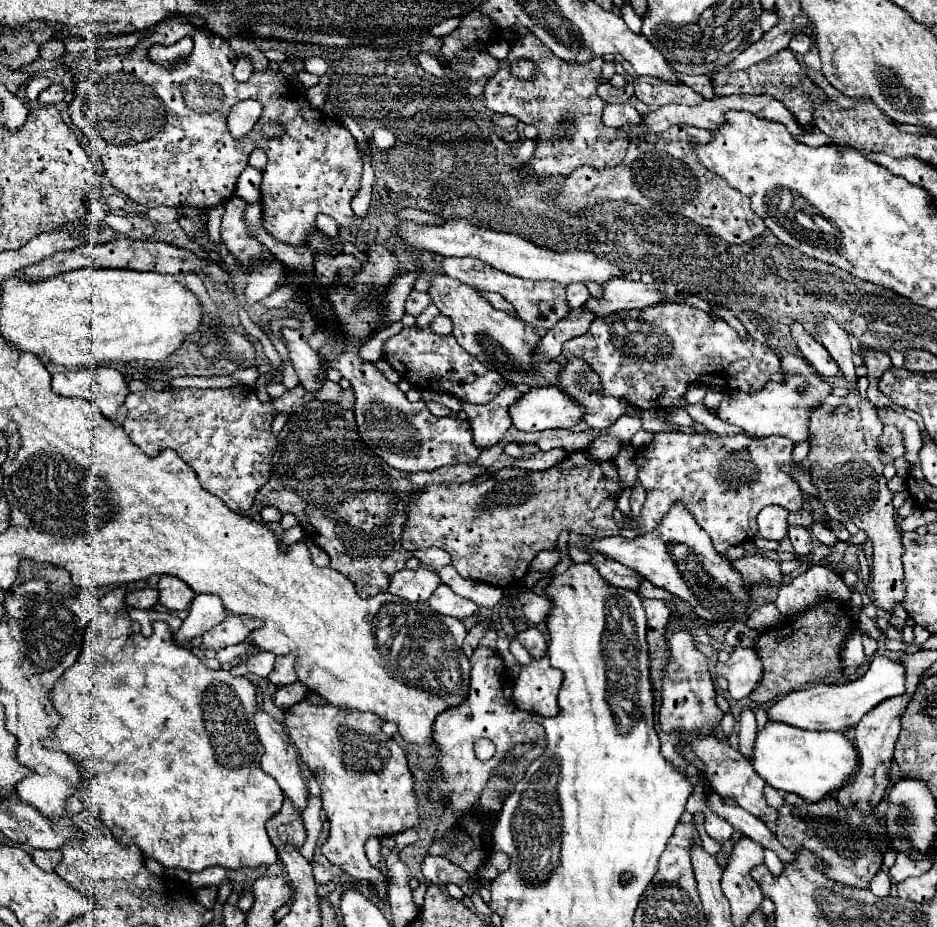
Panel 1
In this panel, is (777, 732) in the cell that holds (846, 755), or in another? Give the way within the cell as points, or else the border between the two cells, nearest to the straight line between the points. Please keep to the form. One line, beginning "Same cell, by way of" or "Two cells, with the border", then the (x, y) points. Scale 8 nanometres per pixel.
Same cell, by way of (810, 746)

